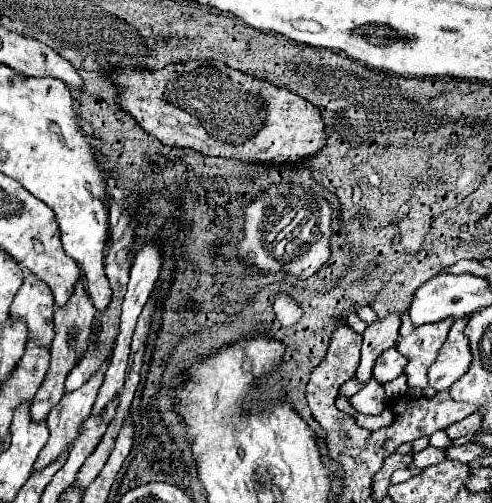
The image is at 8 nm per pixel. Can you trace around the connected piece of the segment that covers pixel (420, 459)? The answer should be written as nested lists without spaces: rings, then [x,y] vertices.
[[[429,446],[429,448],[413,454],[413,460],[411,460],[411,466],[409,466],[409,468],[419,468],[419,470],[423,470],[423,468],[433,466],[433,464],[439,464],[439,462],[443,462],[443,460],[445,460],[445,450],[439,450],[439,448]]]

